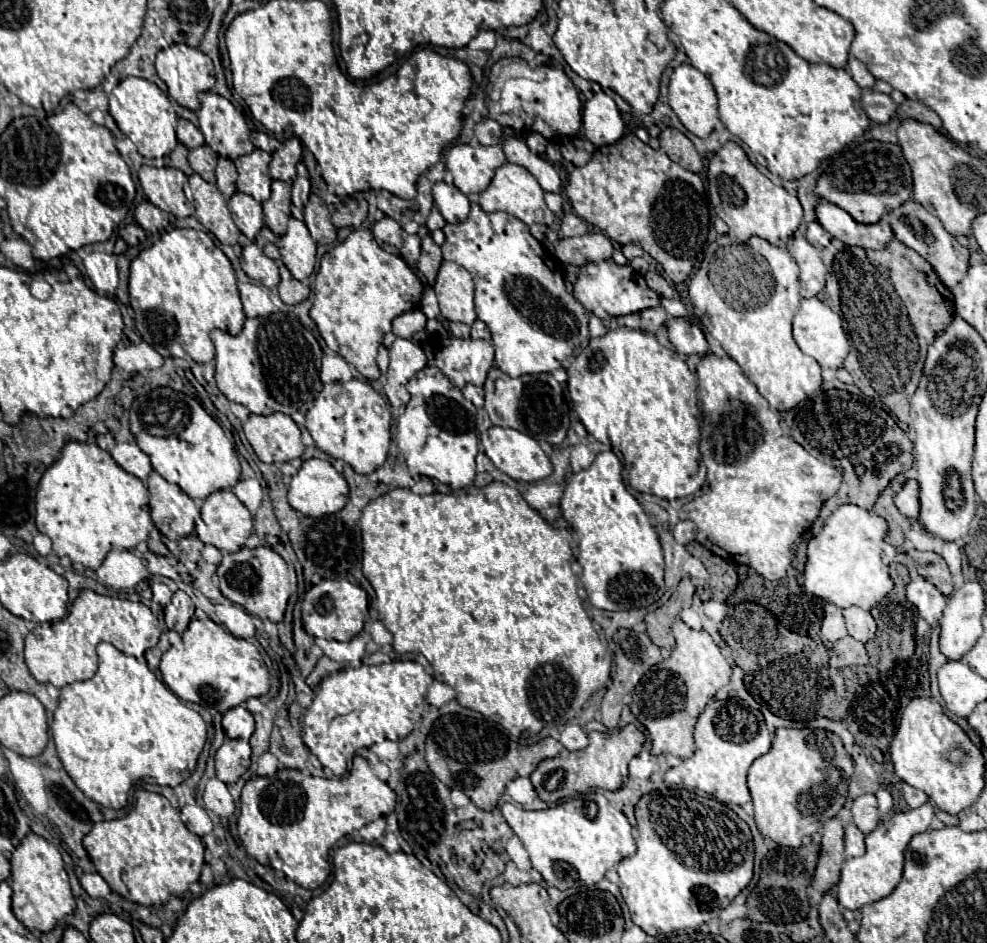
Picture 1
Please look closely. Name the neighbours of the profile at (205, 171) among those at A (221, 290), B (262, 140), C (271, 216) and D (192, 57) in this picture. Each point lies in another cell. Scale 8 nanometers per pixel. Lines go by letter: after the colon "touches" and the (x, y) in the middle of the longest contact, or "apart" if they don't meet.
A: apart
B: apart
C: apart
D: apart

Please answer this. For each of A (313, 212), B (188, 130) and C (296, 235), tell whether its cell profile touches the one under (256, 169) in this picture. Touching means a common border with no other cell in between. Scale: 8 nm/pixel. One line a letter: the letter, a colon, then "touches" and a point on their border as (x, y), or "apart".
A: apart
B: apart
C: apart

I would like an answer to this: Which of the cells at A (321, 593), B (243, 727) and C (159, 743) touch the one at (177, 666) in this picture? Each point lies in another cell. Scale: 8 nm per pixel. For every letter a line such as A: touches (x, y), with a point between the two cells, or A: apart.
A: apart
B: touches (233, 707)
C: touches (171, 690)

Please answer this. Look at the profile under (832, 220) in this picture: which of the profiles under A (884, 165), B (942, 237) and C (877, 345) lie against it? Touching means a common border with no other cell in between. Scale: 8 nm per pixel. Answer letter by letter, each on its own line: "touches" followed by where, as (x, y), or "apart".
A: touches (851, 215)
B: touches (891, 229)
C: touches (859, 246)

